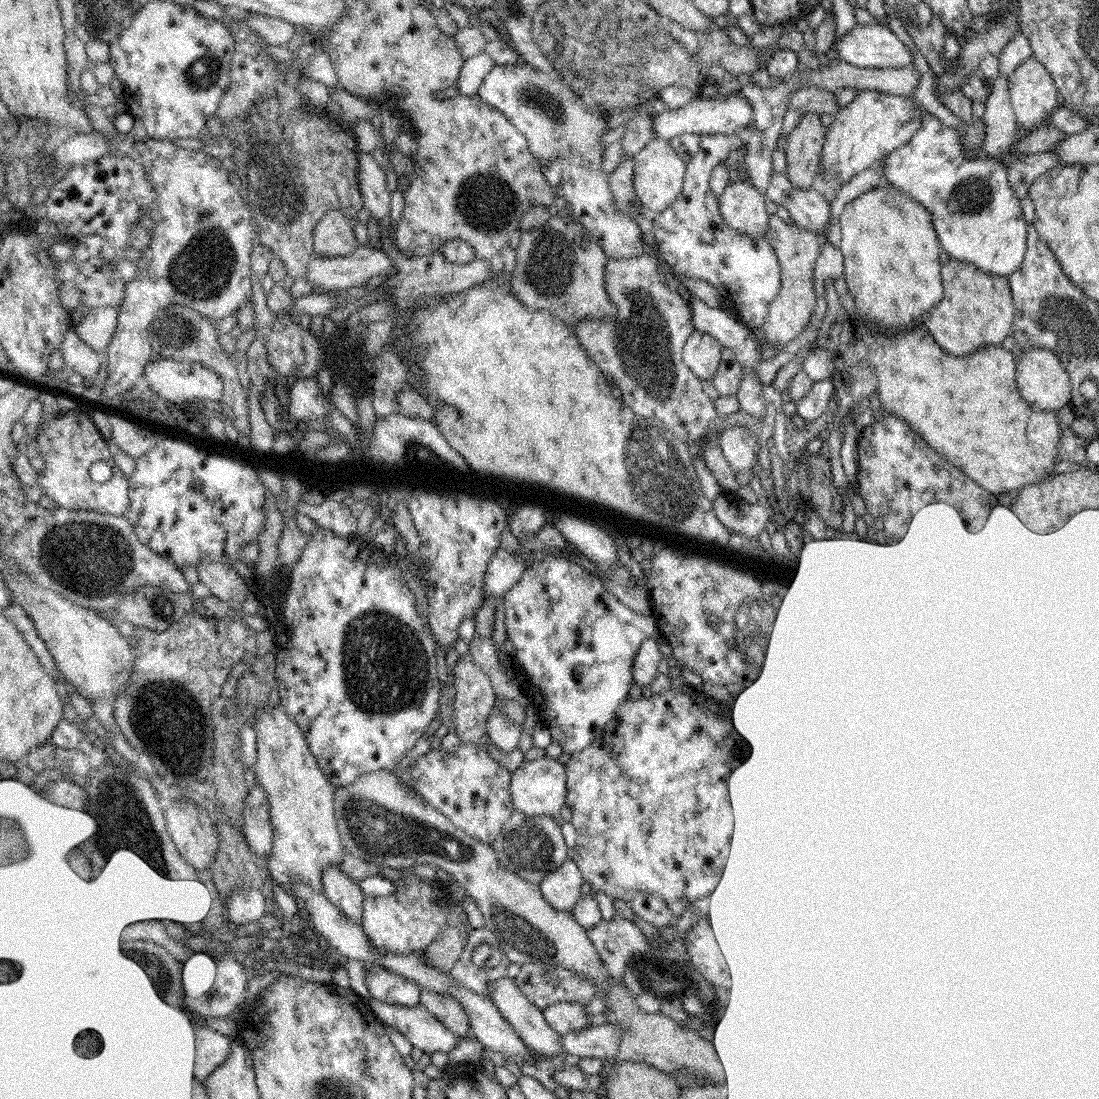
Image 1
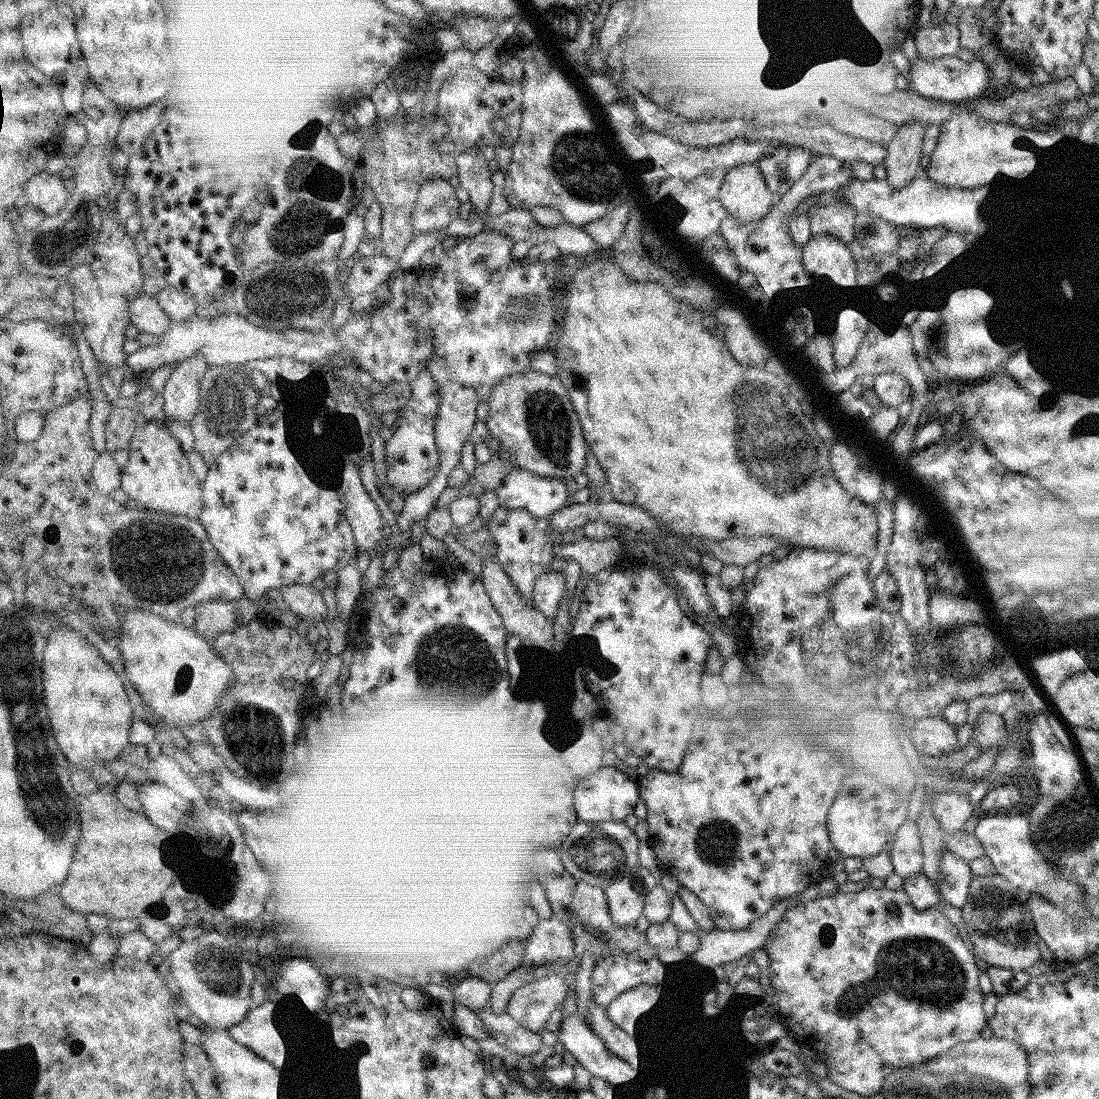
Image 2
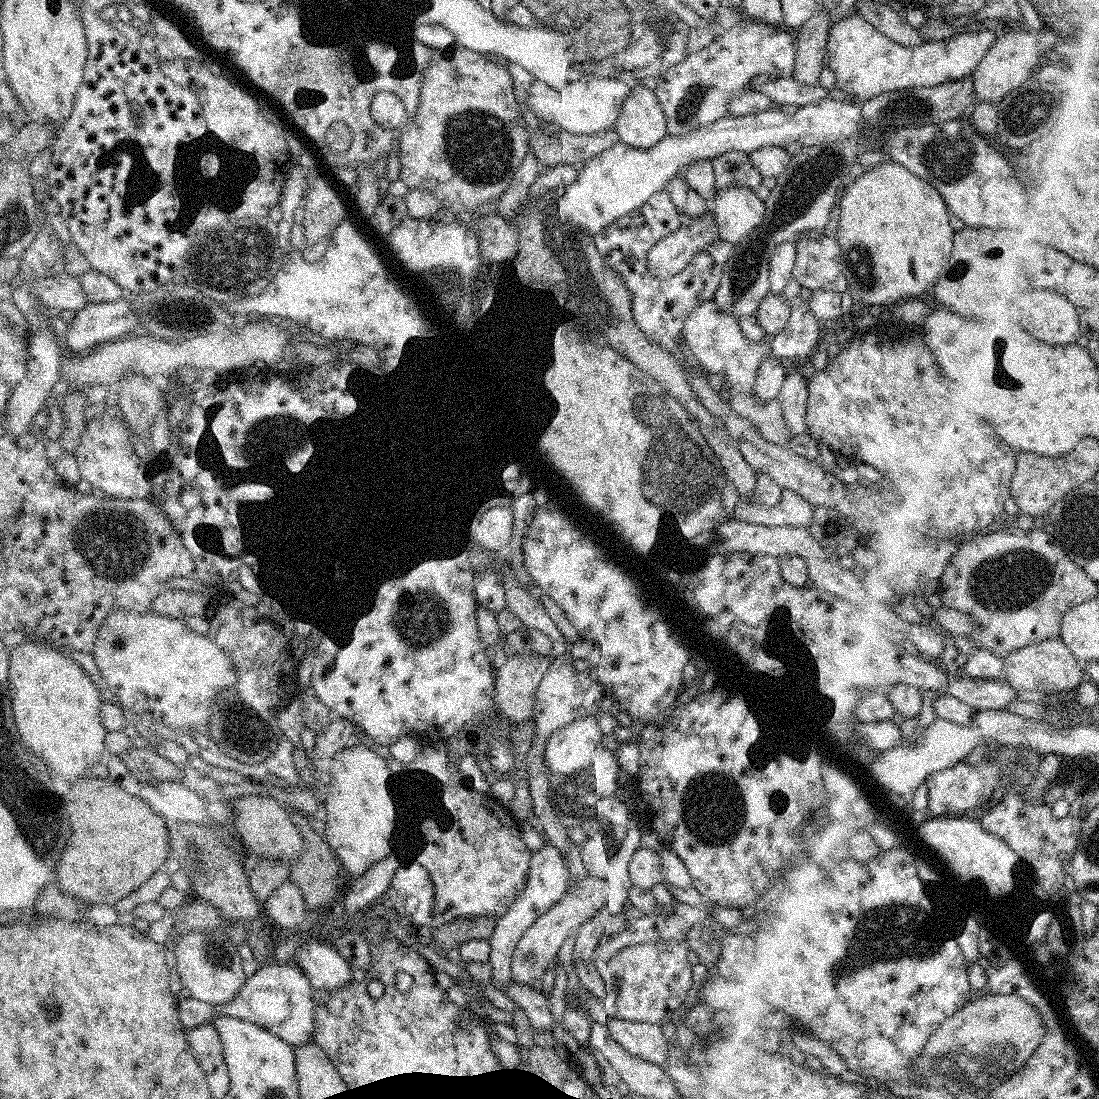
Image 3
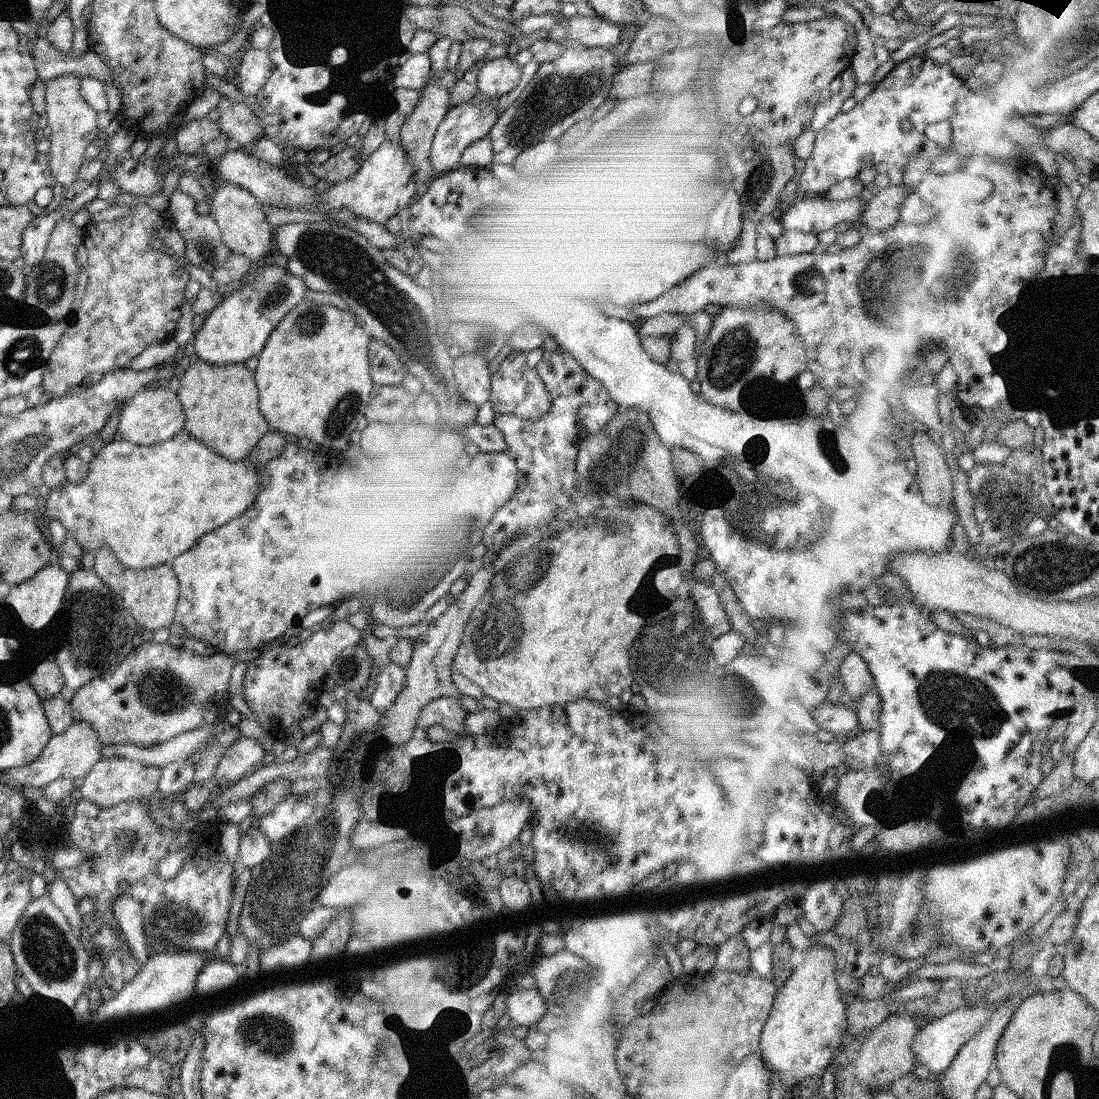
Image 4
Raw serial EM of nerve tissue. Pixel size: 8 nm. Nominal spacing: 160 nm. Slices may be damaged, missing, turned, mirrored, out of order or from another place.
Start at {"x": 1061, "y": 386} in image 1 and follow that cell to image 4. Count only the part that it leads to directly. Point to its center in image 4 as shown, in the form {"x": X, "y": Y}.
{"x": 155, "y": 416}

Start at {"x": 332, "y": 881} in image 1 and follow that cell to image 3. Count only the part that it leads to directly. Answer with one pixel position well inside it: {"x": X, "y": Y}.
{"x": 409, "y": 892}

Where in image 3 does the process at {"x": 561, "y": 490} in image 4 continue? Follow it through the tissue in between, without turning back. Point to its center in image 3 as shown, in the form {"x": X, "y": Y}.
{"x": 660, "y": 306}

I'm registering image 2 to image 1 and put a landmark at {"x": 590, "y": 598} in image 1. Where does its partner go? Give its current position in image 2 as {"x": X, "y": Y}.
{"x": 666, "y": 614}

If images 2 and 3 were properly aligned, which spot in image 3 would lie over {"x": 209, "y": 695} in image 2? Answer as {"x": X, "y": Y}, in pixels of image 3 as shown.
{"x": 177, "y": 671}

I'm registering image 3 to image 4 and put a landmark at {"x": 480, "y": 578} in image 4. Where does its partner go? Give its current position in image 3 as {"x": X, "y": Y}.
{"x": 705, "y": 429}

